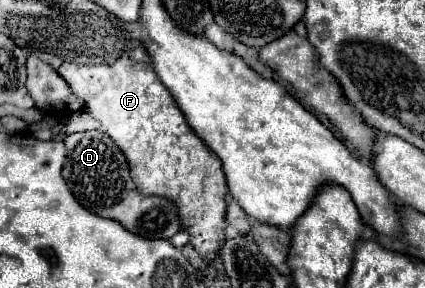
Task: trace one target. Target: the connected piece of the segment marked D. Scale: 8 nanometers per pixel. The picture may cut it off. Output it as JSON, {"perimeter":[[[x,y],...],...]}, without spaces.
{"perimeter":[[[102,131],[72,133],[64,139],[66,163],[62,177],[66,179],[74,197],[94,215],[120,221],[128,231],[146,239],[170,239],[180,231],[178,207],[168,197],[142,195],[130,177],[130,167],[118,145]]]}

